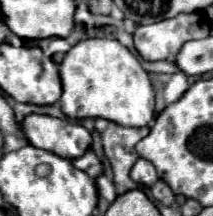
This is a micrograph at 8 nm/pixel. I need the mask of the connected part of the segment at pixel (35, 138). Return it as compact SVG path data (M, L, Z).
M27 115L23 119L27 141L65 159L77 159L91 147L91 133L79 125L49 115Z

